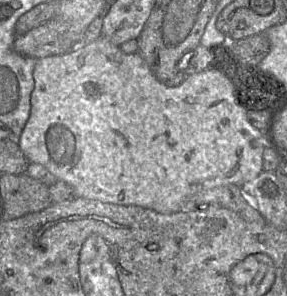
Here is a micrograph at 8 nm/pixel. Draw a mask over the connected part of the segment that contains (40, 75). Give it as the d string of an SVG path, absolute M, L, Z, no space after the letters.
M100 36L96 40L89 43L81 43L78 46L72 48L70 51L58 54L58 55L49 55L43 58L36 59L34 70L34 89L31 93L30 99L30 116L24 126L24 129L17 140L20 149L24 153L25 157L29 162L35 162L46 167L57 179L65 181L69 184L75 191L76 197L83 197L88 199L95 199L102 202L119 204L119 205L138 205L144 208L153 209L162 214L171 214L179 211L183 211L186 209L199 209L191 207L192 196L200 193L201 191L205 191L208 189L212 189L215 187L220 187L229 184L235 184L237 186L242 186L245 182L248 182L255 177L257 177L263 171L263 151L267 147L267 142L265 140L263 131L252 126L247 118L247 111L238 103L235 97L235 89L229 79L219 70L214 67L209 67L201 72L187 75L182 83L178 86L167 86L160 82L156 76L153 74L151 69L149 68L146 61L140 55L139 52L126 54L124 53L120 46L117 46L110 42L103 36Z

